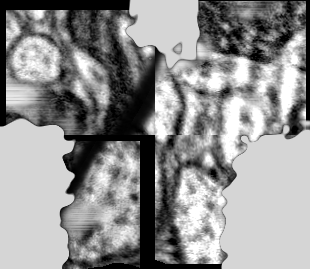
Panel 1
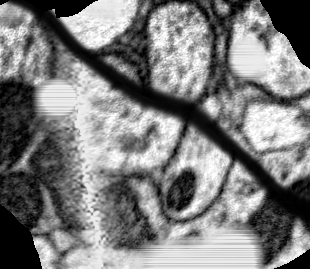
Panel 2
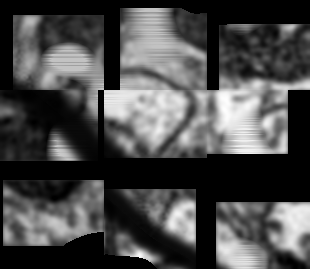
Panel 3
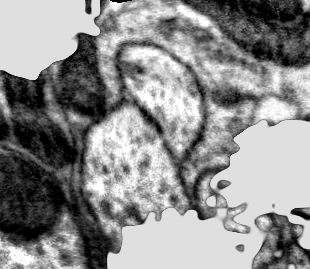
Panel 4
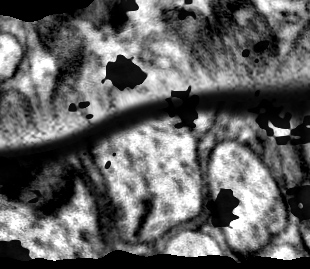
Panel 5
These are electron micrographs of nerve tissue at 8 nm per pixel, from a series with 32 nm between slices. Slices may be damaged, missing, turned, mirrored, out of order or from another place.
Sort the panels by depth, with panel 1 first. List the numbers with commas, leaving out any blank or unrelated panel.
1, 5, 4, 3, 2

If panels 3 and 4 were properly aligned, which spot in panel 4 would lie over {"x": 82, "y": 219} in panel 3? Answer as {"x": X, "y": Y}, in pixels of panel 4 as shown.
{"x": 50, "y": 254}

